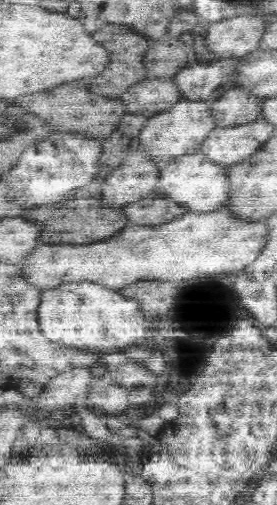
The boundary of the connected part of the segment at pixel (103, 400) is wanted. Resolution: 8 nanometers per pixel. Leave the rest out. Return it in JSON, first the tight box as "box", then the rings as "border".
{"box":[89,378,130,416],"border":[[[103,378],[96,382],[96,388],[92,390],[89,405],[97,406],[110,414],[122,416],[124,410],[130,408],[128,403],[130,390],[121,385],[108,384]]]}

